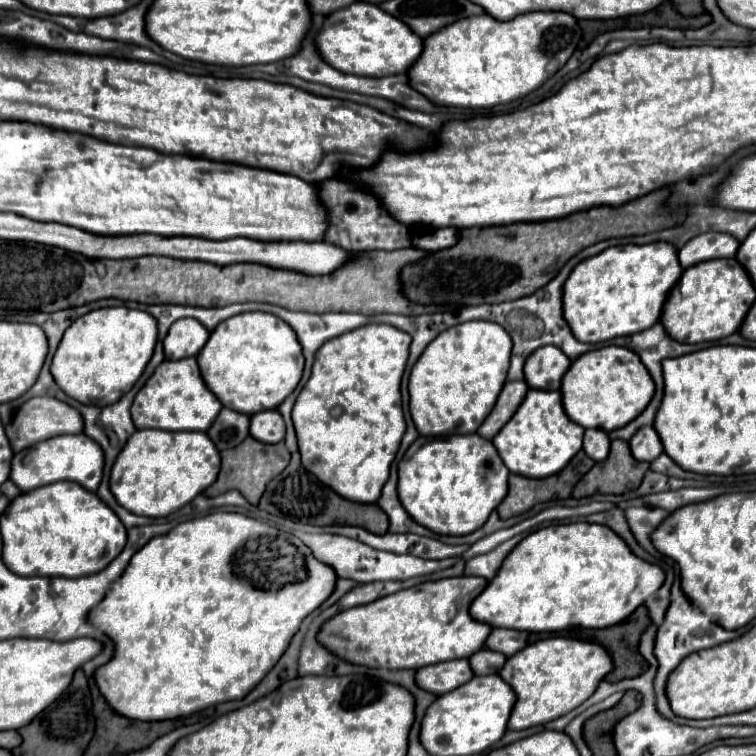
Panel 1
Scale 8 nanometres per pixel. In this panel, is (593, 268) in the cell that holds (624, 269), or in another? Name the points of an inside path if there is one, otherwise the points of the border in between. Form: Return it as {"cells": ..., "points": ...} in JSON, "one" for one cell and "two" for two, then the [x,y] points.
{"cells":"one","points":[[609,255]]}

